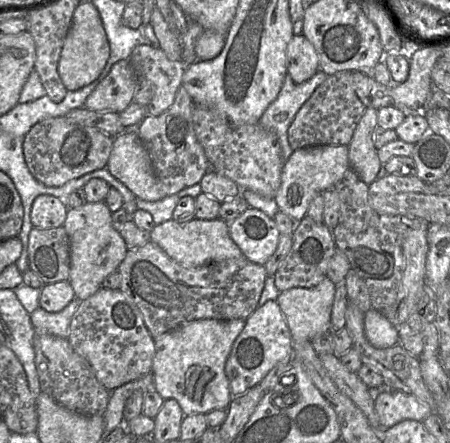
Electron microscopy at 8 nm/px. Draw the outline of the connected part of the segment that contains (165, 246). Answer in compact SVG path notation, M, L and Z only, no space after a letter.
M194 218L186 223L174 220L154 226L150 232L150 241L160 246L166 254L186 268L197 268L213 261L245 257L229 235L229 224L217 218L201 220Z

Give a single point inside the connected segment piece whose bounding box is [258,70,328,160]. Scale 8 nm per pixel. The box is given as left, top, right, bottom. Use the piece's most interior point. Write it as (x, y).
(278, 117)

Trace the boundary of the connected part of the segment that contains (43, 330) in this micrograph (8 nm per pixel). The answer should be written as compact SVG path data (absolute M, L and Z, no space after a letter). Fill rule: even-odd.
M73 299L60 312L47 312L38 307L31 314L31 323L36 334L49 334L60 338L68 338L71 320L81 301Z

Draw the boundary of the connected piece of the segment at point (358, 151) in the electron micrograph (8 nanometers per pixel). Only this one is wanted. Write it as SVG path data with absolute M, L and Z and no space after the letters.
M366 107L348 145L350 167L367 185L377 180L378 172L383 165L373 142L373 134L378 127L377 117L378 110Z

